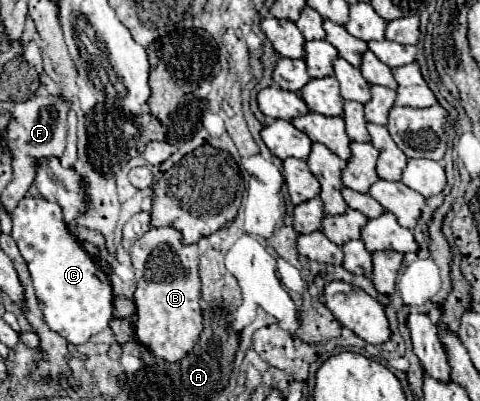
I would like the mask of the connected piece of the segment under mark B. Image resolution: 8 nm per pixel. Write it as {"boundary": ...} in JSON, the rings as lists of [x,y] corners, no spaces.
{"boundary":[[[149,228],[133,246],[131,246],[131,262],[135,270],[135,340],[147,346],[155,358],[163,362],[179,362],[183,360],[199,340],[199,332],[203,330],[203,312],[201,312],[201,278],[197,272],[199,254],[197,244],[183,246],[181,234],[173,228]]]}

